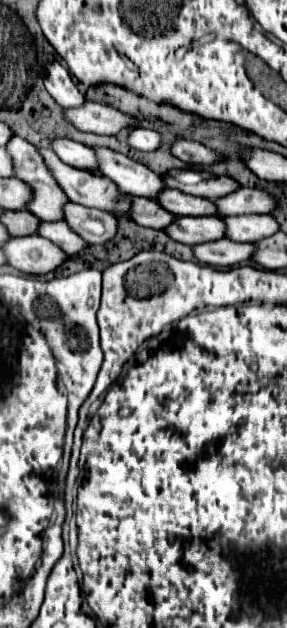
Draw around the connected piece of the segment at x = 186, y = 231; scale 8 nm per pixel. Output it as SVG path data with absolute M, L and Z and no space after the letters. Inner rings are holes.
M215 215L177 217L169 227L165 227L165 233L183 245L217 241L223 237L223 219Z

